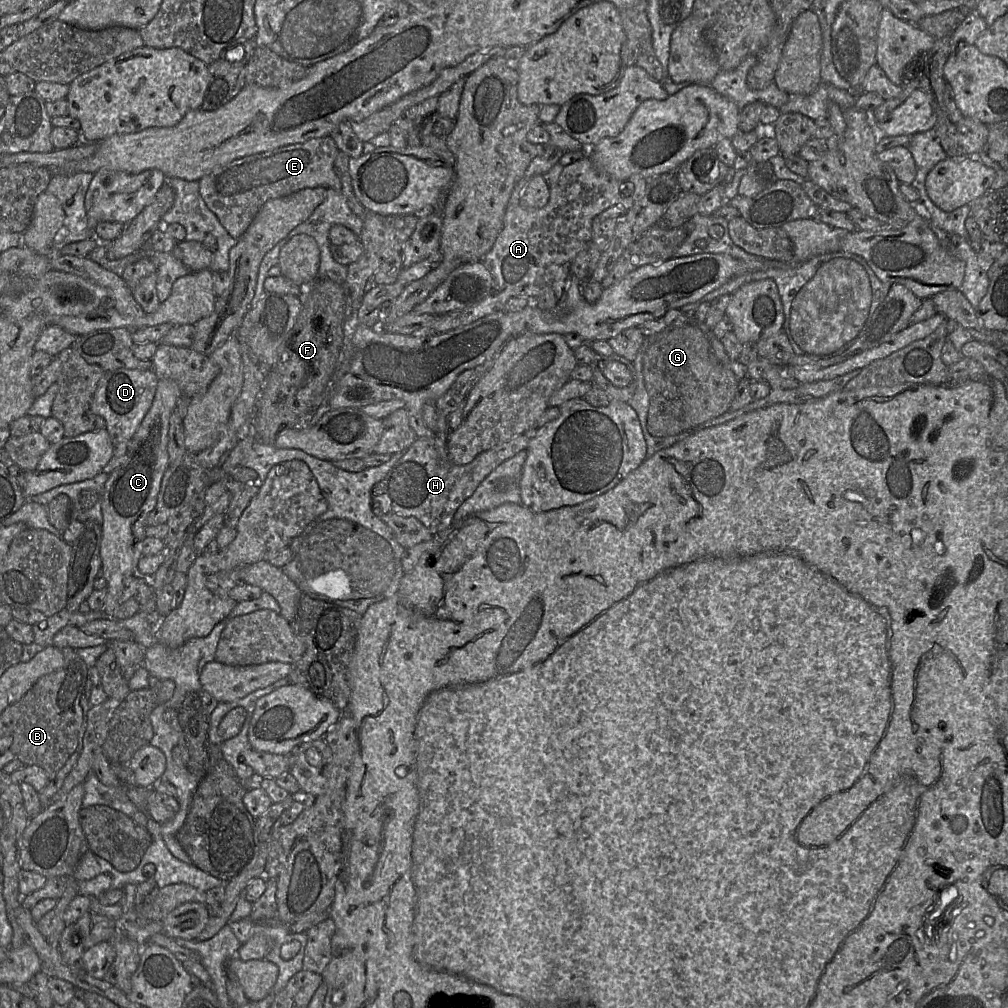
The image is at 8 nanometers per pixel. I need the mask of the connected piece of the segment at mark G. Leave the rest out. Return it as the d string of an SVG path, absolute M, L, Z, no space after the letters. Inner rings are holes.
M696 322L671 330L665 337L650 346L643 357L643 376L649 395L647 430L654 437L668 437L683 431L697 431L698 426L729 411L735 397L739 379L724 367L711 351L709 330Z

